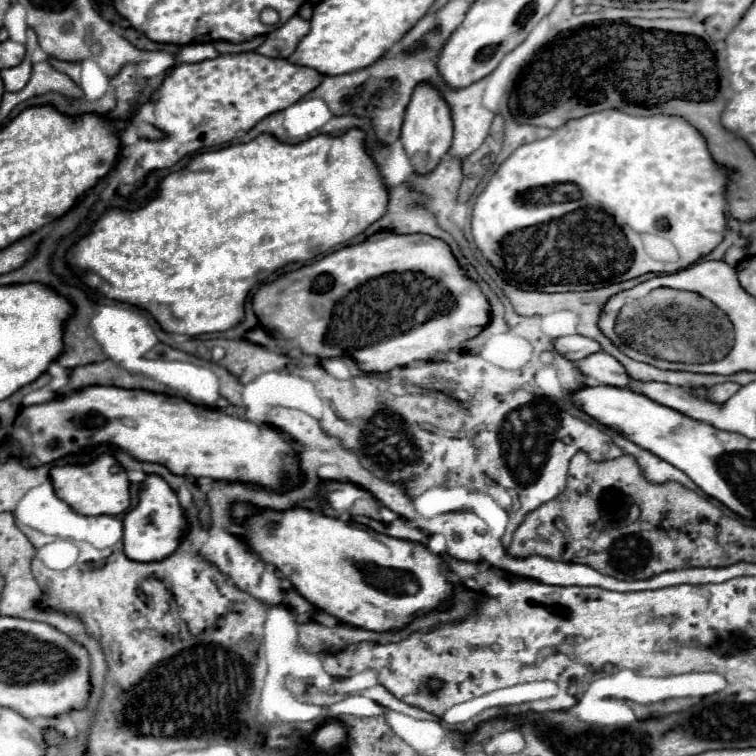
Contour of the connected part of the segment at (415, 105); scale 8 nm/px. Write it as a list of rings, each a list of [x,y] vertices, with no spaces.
[[[421,81],[411,97],[411,103],[407,105],[403,129],[401,129],[401,143],[407,153],[407,157],[413,161],[419,175],[429,173],[439,163],[441,155],[451,147],[453,137],[453,117],[449,117],[449,103],[443,99],[437,87],[433,87],[427,81]]]

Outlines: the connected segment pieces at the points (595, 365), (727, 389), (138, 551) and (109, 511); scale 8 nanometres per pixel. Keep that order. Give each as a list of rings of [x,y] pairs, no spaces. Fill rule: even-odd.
[[[605,351],[593,353],[587,359],[579,361],[577,365],[591,385],[607,385],[607,387],[629,387],[631,385],[631,377],[627,369],[613,355]]]
[[[721,383],[721,385],[715,385],[713,389],[709,389],[709,399],[715,403],[723,403],[739,389],[741,389],[741,385],[737,385],[737,383]]]
[[[147,475],[147,479],[141,483],[139,505],[135,509],[131,509],[129,513],[125,513],[125,517],[123,517],[125,555],[129,559],[141,561],[141,563],[163,561],[165,557],[171,557],[177,551],[187,529],[189,529],[189,523],[183,513],[183,507],[177,501],[175,491],[167,485],[167,481],[163,477]]]
[[[103,453],[89,463],[53,467],[51,481],[57,497],[63,499],[69,507],[73,507],[81,515],[123,515],[131,505],[127,471],[109,453]]]

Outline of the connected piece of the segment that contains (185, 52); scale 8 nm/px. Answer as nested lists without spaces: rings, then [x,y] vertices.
[[[191,43],[181,47],[177,53],[177,63],[199,63],[215,57],[219,57],[219,51],[211,43]]]

